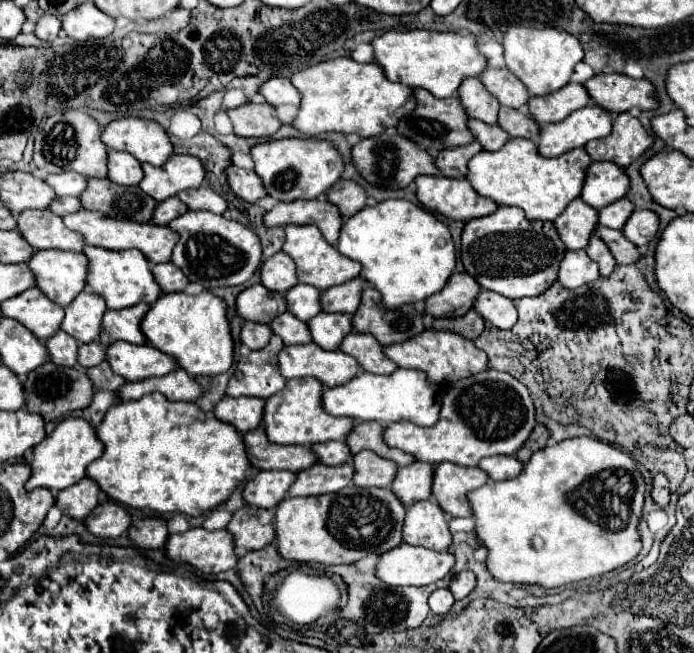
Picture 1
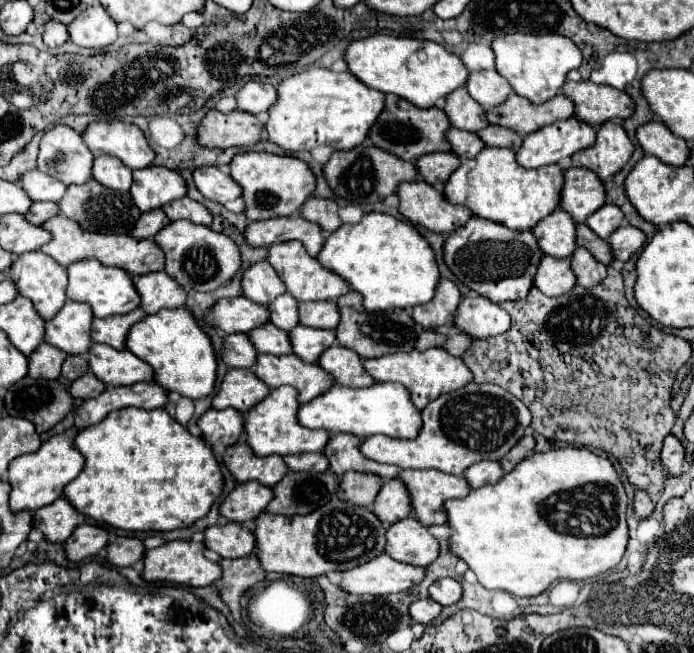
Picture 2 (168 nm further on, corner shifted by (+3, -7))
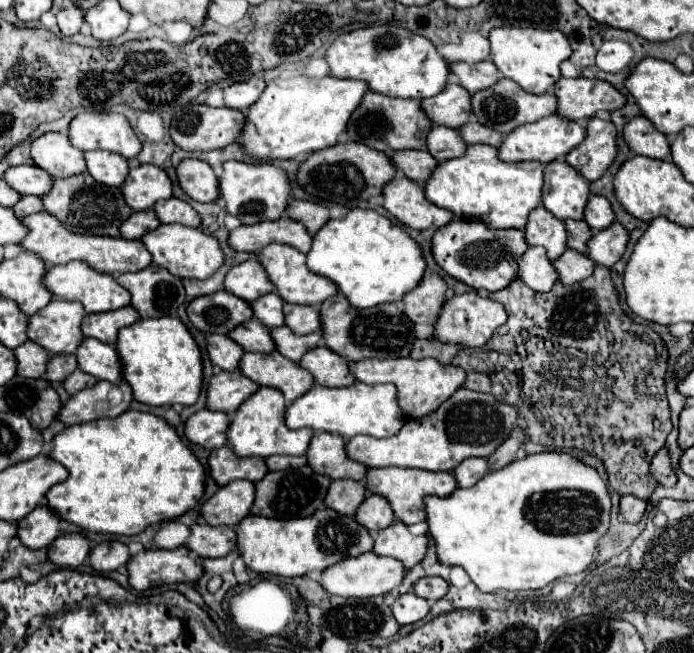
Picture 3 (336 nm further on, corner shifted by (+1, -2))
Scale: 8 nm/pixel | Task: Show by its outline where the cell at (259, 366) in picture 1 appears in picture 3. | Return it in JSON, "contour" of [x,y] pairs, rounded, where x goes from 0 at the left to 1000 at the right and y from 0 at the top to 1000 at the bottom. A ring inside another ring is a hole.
{"contour":[[[344,565],[318,568],[301,583],[298,623],[307,629],[339,632],[344,620],[373,596],[370,587],[356,580]]]}

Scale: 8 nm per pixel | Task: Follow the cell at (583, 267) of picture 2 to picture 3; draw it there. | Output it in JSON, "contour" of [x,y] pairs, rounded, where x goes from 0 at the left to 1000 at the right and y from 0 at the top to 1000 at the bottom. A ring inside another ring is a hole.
{"contour":[[[817,381],[797,406],[805,418],[805,430],[814,436],[846,427],[846,421],[852,421],[852,415],[857,415],[857,403],[852,403],[852,397],[846,397],[843,387],[834,387],[834,384],[829,387],[823,381]]]}

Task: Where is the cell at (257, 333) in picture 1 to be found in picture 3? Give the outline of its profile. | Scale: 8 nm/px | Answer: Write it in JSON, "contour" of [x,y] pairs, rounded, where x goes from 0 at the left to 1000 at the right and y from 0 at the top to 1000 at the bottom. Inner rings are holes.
{"contour":[[[298,513],[298,541],[307,559],[336,568],[344,562],[344,550],[350,547],[350,534],[330,519],[330,513]]]}

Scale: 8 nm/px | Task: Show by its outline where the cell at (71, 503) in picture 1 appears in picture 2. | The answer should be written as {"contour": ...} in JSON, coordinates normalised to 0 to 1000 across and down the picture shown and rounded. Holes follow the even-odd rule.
{"contour":[[[88,763],[48,784],[48,806],[56,809],[65,827],[76,833],[94,830],[102,821],[105,809],[114,806],[114,799],[117,790],[111,790],[111,784],[105,784],[105,778],[99,778],[99,772],[94,772]]]}

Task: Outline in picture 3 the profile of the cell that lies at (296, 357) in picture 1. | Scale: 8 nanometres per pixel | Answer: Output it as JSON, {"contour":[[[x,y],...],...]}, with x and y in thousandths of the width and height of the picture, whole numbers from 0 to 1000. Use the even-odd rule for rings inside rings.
{"contour":[[[402,538],[353,541],[344,556],[344,565],[353,577],[367,583],[370,590],[405,596],[414,617],[439,605],[442,596],[448,596],[454,590],[454,580],[442,565],[437,565],[437,562],[431,562],[431,556],[402,544]]]}

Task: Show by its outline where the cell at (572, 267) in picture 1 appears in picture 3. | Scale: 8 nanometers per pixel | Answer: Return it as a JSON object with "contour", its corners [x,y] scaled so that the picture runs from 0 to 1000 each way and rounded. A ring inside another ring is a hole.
{"contour":[[[762,378],[756,384],[748,397],[748,427],[780,449],[794,446],[794,440],[805,430],[797,415],[797,400],[788,397],[788,384],[782,384],[782,378]]]}

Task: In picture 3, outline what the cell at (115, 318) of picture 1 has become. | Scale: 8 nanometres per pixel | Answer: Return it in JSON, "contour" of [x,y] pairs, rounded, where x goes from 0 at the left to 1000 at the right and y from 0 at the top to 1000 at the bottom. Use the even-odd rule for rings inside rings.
{"contour":[[[183,467],[183,470],[166,473],[166,476],[122,482],[120,495],[117,495],[117,507],[122,516],[134,516],[148,525],[166,528],[171,504],[192,498],[197,489],[200,489],[200,479],[195,476],[195,470]]]}

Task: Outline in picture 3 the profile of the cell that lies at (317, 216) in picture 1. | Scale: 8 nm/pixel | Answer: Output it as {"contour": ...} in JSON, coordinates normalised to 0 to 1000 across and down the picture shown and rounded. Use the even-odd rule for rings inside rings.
{"contour":[[[408,332],[399,338],[379,338],[367,345],[347,345],[330,357],[330,375],[339,384],[356,387],[373,387],[393,369],[422,375],[431,384],[442,387],[448,381],[448,366],[451,363],[445,360],[445,354],[419,332]]]}

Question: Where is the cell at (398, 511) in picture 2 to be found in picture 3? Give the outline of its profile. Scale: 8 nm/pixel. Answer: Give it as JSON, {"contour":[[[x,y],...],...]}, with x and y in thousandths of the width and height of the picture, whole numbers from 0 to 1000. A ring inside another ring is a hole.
{"contour":[[[532,758],[520,776],[512,786],[514,798],[520,804],[526,804],[532,813],[543,813],[543,810],[555,810],[569,798],[569,786],[563,783],[563,773],[558,770],[558,764],[552,764],[549,758]]]}

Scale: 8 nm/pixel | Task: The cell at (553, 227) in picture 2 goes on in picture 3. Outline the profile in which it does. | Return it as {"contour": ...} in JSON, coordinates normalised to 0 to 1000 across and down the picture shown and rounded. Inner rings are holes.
{"contour":[[[774,317],[762,329],[762,338],[756,348],[756,366],[759,366],[759,375],[785,378],[791,397],[800,400],[817,381],[814,338],[800,335],[800,329],[785,323],[785,317]]]}

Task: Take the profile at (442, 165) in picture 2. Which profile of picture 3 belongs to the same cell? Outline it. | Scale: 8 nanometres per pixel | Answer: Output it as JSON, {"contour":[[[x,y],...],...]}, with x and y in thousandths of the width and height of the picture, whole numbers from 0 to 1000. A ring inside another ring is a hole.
{"contour":[[[610,228],[607,231],[569,231],[563,247],[598,280],[612,280],[615,271],[621,271],[624,259],[630,256],[627,240]]]}

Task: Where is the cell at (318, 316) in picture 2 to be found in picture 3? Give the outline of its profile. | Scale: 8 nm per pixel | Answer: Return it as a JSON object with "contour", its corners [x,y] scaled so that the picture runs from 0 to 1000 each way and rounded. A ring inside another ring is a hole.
{"contour":[[[411,464],[411,498],[419,501],[425,510],[439,513],[460,507],[460,476],[448,467],[419,467]]]}

